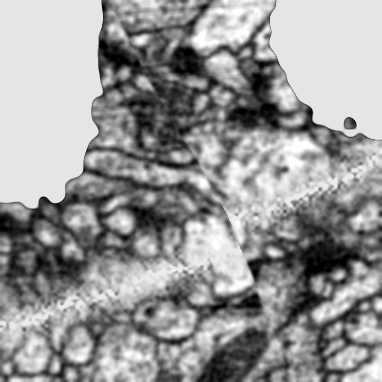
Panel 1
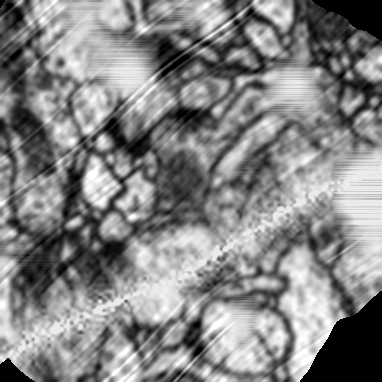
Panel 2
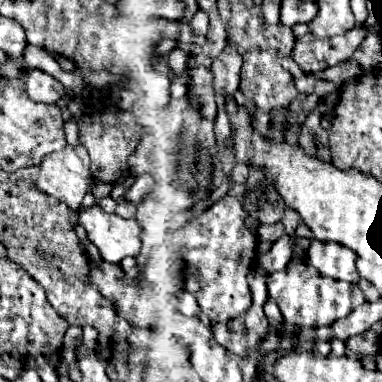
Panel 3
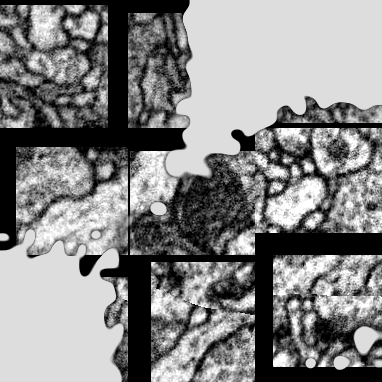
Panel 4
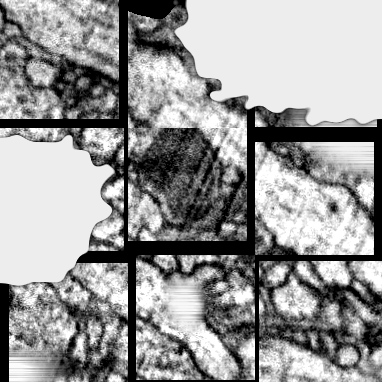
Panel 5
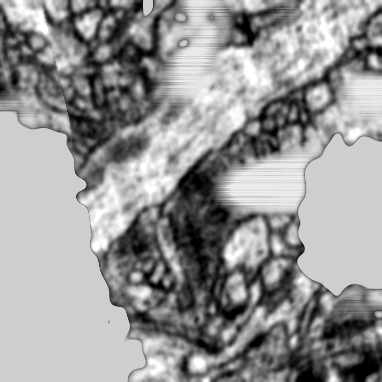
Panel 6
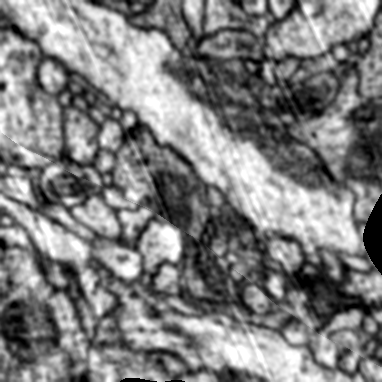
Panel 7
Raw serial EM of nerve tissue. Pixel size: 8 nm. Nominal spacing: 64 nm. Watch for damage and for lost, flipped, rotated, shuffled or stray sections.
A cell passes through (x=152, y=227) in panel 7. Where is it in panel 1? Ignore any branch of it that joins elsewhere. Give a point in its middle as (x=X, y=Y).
(x=208, y=233)

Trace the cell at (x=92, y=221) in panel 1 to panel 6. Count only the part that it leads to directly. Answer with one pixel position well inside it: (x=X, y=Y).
(x=252, y=130)

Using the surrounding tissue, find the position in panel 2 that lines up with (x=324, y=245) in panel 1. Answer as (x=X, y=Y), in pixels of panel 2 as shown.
(x=54, y=273)

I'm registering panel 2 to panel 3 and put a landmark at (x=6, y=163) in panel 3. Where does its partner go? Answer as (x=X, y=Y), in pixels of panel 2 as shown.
(x=45, y=64)

